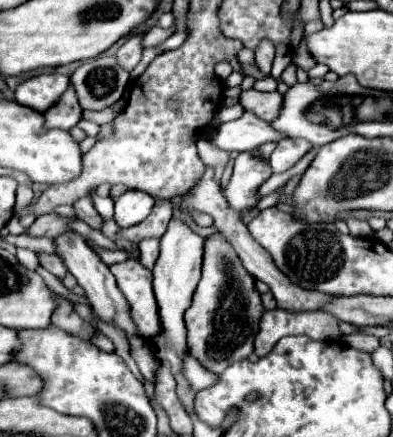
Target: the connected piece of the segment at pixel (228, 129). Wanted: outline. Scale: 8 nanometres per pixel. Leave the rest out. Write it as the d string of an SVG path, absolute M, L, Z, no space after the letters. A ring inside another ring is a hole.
M245 111L239 119L219 125L211 139L213 143L223 151L253 151L261 147L263 143L279 143L287 135L281 135L281 131L273 129L271 123L265 123L263 119L257 119L257 115Z

